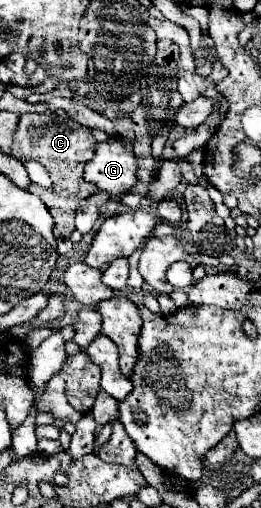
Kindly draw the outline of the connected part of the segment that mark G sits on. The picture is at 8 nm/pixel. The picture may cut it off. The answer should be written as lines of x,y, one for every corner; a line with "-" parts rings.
109,139
105,143
97,143
95,157
85,165
85,181
97,185
101,191
109,193
111,197
119,197
127,193
137,183
137,157
133,155
131,141
125,139

